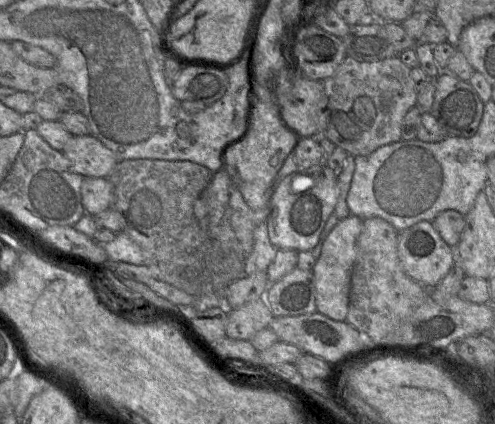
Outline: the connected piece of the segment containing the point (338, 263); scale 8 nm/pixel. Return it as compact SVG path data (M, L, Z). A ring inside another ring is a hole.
M358 216L339 220L323 242L321 254L312 270L316 311L336 321L346 321L349 307L352 269L356 260L357 241L362 230Z

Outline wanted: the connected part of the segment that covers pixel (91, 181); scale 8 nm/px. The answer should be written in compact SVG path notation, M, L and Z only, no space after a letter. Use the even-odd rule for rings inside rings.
M83 177L81 202L86 214L95 216L113 206L114 187L108 178Z

